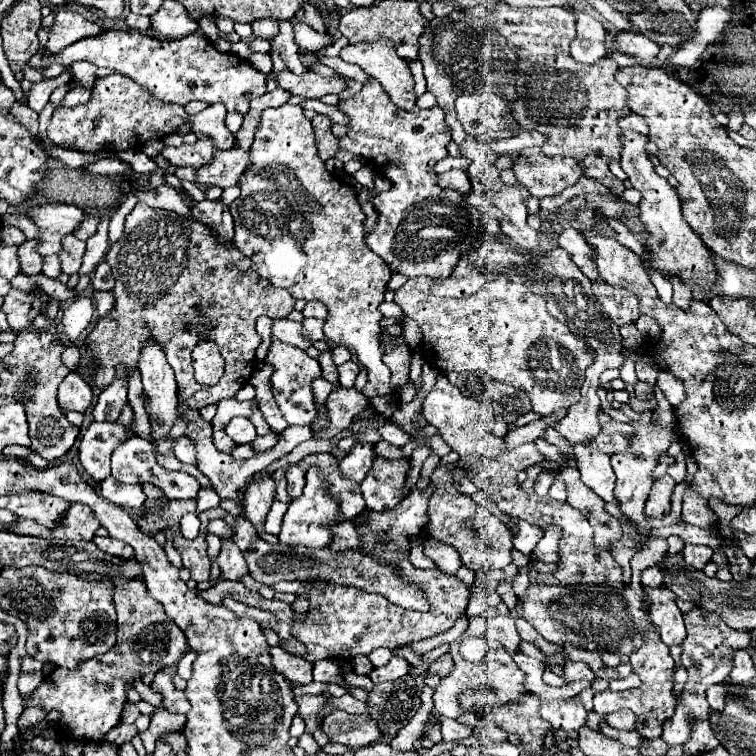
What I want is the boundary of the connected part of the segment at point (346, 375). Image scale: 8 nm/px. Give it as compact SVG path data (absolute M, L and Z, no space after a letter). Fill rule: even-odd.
M350 360L350 362L342 364L342 366L338 366L338 372L340 372L340 386L342 388L352 388L354 386L354 378L360 372L360 366Z

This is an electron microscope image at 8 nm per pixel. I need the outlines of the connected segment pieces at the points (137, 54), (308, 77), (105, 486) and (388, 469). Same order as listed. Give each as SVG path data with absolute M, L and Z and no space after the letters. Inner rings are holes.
M106 30L100 36L78 40L58 54L46 52L42 56L40 68L44 70L50 64L72 66L78 60L86 60L98 68L110 68L122 76L128 76L146 92L170 104L184 106L192 100L202 100L208 104L222 102L228 112L246 114L250 102L266 92L266 74L236 54L218 52L214 44L202 34L190 34L178 40L156 40L138 30Z
M284 70L284 72L276 74L276 82L280 88L290 92L292 96L304 96L304 98L320 98L330 92L340 94L346 88L342 76L328 80L316 72L304 72L304 74L296 76L290 70Z
M108 476L102 484L100 484L100 494L120 506L120 508L140 508L146 500L144 492L142 492L142 486L136 484L136 486L128 486L128 484L122 484L118 480L114 480L112 476Z
M374 452L372 469L360 484L366 508L382 512L400 504L400 500L408 496L408 492L402 492L402 488L410 468L412 466L408 460L386 460Z

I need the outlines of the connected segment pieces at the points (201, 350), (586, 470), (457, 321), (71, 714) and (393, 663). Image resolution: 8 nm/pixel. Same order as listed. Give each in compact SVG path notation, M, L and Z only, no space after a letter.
M198 344L192 352L194 378L202 386L214 386L224 374L224 360L216 344Z
M578 444L574 446L574 456L582 474L582 482L592 488L604 502L614 500L616 476L610 466L610 454L592 450L586 444Z
M426 276L410 278L400 290L396 290L394 302L422 328L424 356L428 354L432 366L442 372L482 370L498 382L524 390L532 400L534 412L542 416L550 416L558 408L570 408L580 400L584 372L592 364L592 348L588 348L584 340L574 336L566 324L560 324L554 316L548 314L544 296L532 294L526 284L514 284L506 276L488 280L478 292L468 298L438 298L430 294L430 286L432 280Z
M128 580L116 586L114 604L118 616L116 646L110 652L80 664L78 670L56 668L42 680L42 684L24 704L44 708L46 712L58 710L58 726L70 740L104 742L106 734L120 722L120 714L126 702L124 686L134 684L146 672L158 672L176 664L188 652L184 632L166 616L162 604L148 594L144 582Z
M394 656L386 666L380 666L380 668L374 668L370 672L370 680L374 684L380 684L380 682L392 682L392 680L398 680L402 676L406 676L410 670L408 662L400 656Z

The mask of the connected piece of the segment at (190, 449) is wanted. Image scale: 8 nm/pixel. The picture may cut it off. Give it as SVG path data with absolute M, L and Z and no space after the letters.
M180 436L176 438L176 448L174 448L174 456L184 462L184 464L194 464L196 462L196 444L186 438L186 436Z

